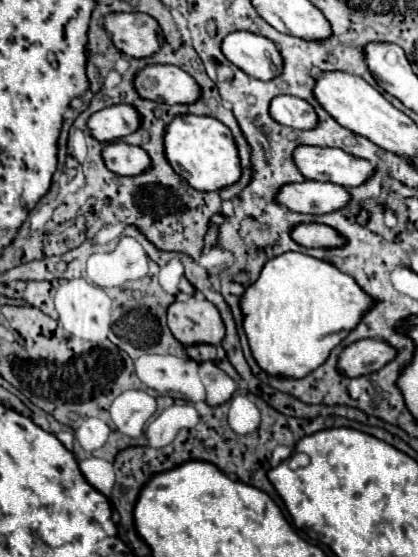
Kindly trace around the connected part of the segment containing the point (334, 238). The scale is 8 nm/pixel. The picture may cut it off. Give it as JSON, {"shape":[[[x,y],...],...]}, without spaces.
{"shape":[[[298,224],[292,238],[306,248],[342,248],[346,244],[346,238],[326,224]]]}

